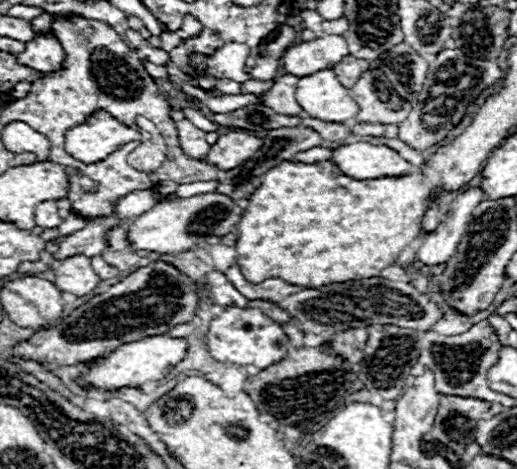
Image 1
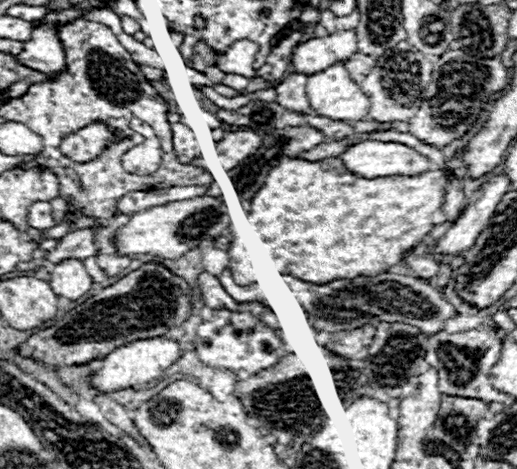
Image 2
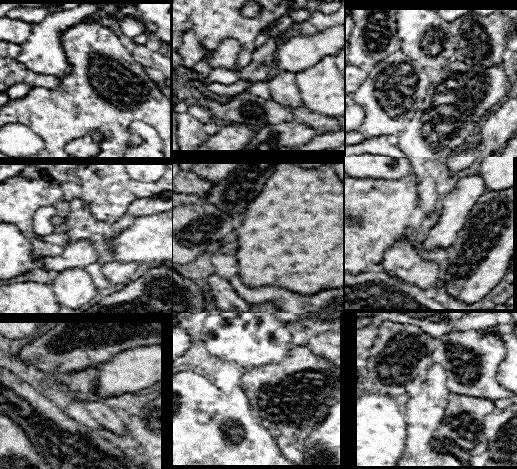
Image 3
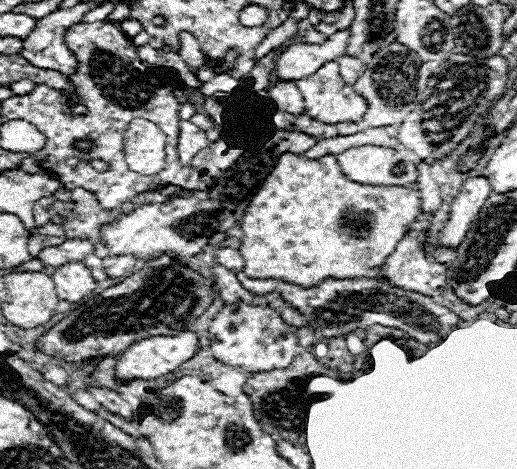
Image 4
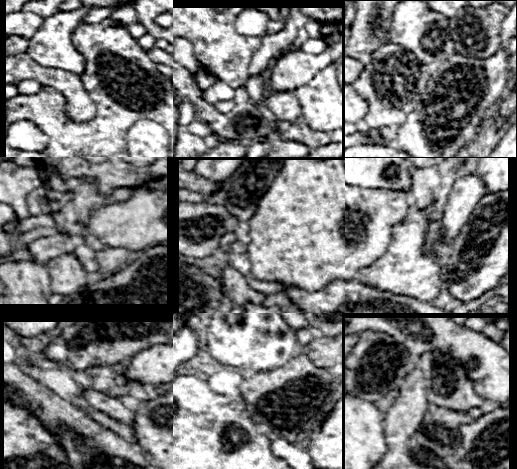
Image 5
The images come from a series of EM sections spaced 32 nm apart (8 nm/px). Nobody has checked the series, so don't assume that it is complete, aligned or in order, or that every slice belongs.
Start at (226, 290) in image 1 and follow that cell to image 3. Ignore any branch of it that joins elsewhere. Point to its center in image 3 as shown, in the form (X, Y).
(227, 300)

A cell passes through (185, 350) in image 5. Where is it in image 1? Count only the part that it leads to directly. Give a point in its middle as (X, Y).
(146, 360)

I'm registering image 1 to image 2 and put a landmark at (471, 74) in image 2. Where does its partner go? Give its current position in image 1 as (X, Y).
(468, 75)

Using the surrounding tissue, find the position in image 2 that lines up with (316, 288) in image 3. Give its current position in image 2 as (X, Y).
(327, 278)

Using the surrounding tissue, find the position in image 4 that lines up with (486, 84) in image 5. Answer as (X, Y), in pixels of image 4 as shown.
(487, 83)

